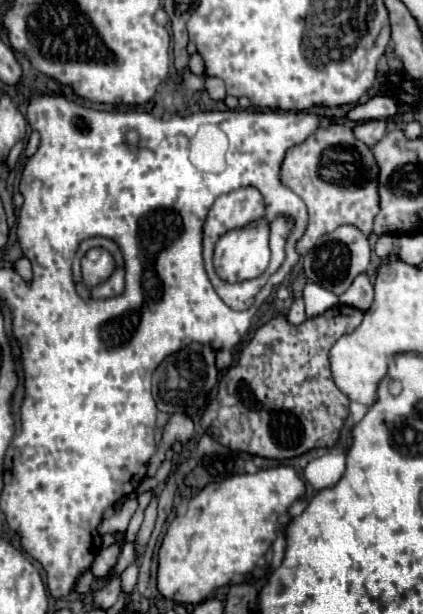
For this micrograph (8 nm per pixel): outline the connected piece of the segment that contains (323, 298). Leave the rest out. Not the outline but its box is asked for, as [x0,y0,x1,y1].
[304,282,338,318]

